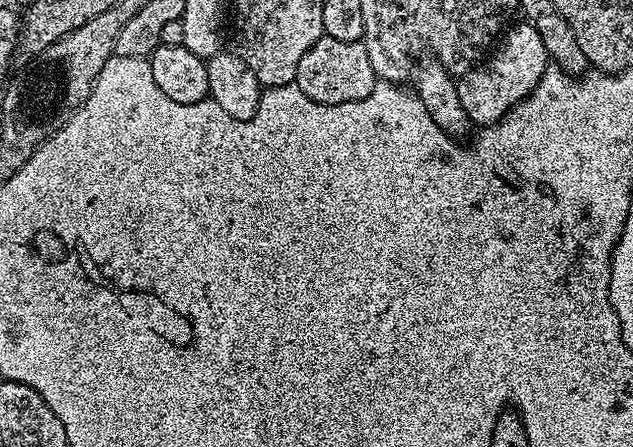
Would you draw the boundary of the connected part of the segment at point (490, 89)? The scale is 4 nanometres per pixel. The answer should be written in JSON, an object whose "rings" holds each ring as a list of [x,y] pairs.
{"rings":[[[526,20],[517,21],[503,35],[502,41],[487,61],[456,78],[462,108],[466,108],[473,124],[479,124],[481,127],[493,125],[514,109],[522,99],[527,98],[542,80],[549,65],[550,59],[546,44],[542,44],[542,36],[538,36],[538,32]]]}

